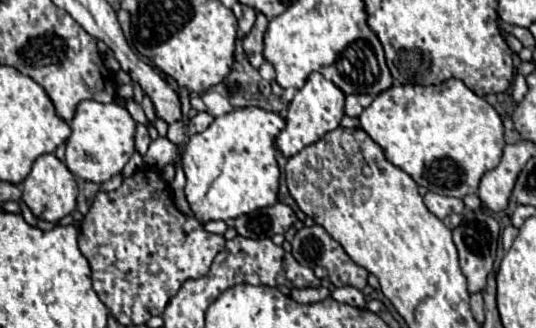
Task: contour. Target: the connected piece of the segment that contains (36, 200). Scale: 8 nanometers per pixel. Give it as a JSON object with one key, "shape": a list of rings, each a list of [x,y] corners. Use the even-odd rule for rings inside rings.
{"shape":[[[54,153],[40,155],[34,161],[30,175],[22,183],[22,201],[30,207],[30,211],[36,217],[50,221],[50,223],[58,223],[62,217],[66,217],[75,211],[76,195],[78,195],[76,177],[68,171],[68,167],[60,159],[56,159]]]}

